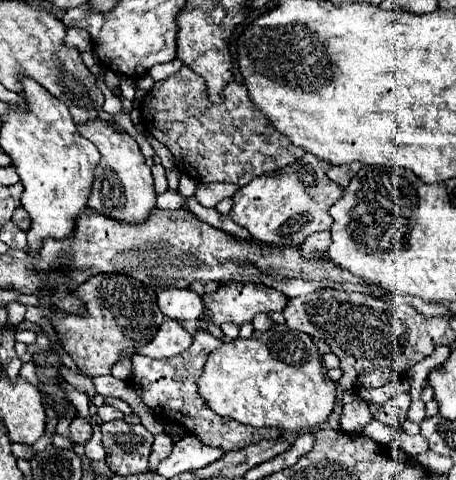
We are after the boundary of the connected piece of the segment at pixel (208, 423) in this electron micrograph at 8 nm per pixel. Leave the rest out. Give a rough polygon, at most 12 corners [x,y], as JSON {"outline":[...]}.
{"outline":[[207,329],[171,359],[129,355],[127,383],[159,421],[205,445],[247,447],[283,431],[223,419],[195,381],[221,339]]}

